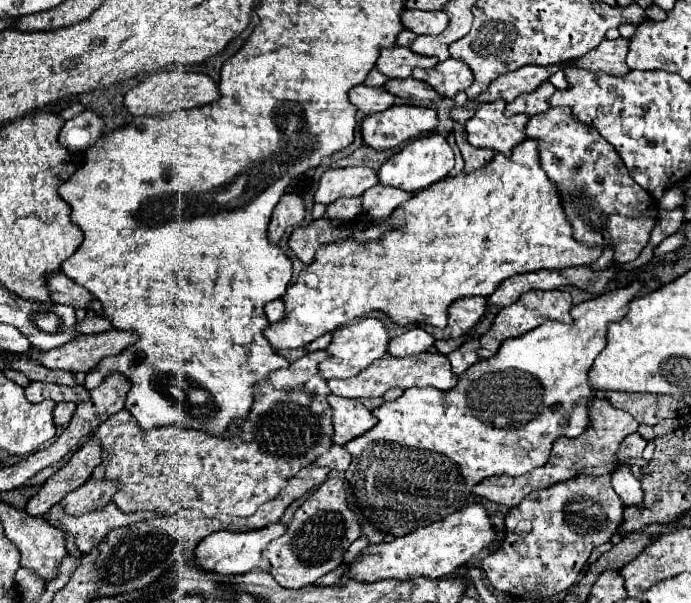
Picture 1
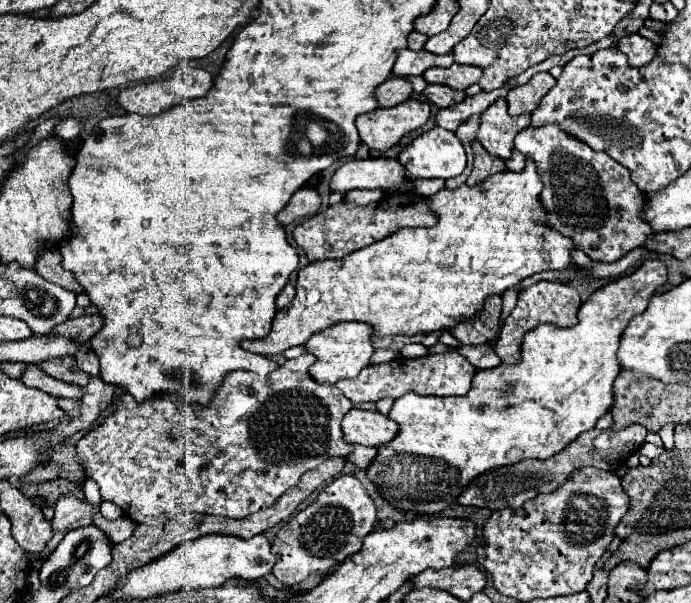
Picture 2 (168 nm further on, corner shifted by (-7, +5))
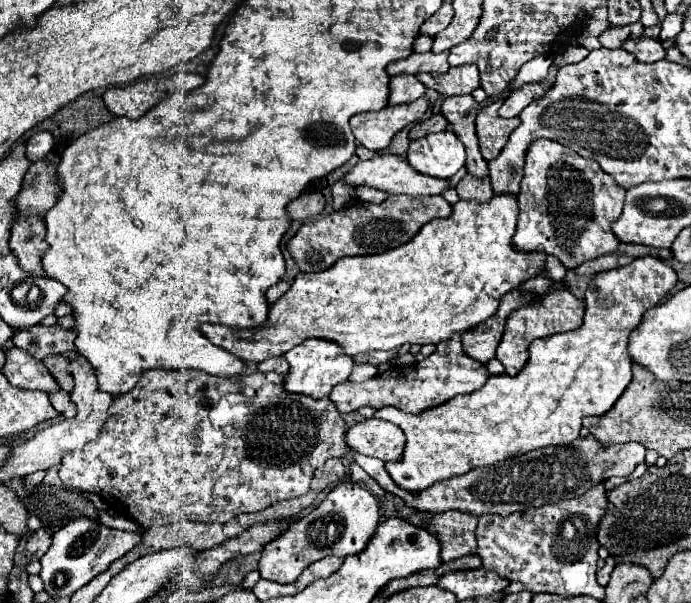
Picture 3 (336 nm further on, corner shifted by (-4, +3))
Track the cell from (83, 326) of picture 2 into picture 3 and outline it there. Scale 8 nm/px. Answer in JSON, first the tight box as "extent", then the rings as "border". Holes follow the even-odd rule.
{"extent":[12,326,76,360],"border":[[[32,326],[28,330],[20,330],[14,334],[12,342],[18,348],[28,350],[38,360],[52,354],[68,354],[74,350],[76,330],[64,330],[60,326]]]}

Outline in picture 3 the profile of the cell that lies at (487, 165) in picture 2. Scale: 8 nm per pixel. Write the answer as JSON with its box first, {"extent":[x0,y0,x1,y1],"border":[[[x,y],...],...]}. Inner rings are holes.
{"extent":[456,174,494,202],"border":[[[466,174],[458,186],[456,186],[456,192],[460,198],[464,200],[478,200],[478,202],[484,202],[484,200],[490,200],[494,196],[492,192],[492,184],[490,184],[490,178],[476,178],[472,174]]]}

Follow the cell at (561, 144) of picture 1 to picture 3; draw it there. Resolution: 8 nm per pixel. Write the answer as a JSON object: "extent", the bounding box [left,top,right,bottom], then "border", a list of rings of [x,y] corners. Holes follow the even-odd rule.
{"extent":[514,138,626,270],"border":[[[538,138],[526,150],[524,176],[518,194],[520,214],[518,214],[516,234],[514,234],[514,246],[518,250],[528,250],[528,252],[544,250],[552,256],[558,256],[568,270],[580,266],[586,260],[612,254],[620,244],[620,240],[612,232],[612,224],[620,218],[624,210],[624,198],[626,198],[626,190],[620,188],[616,180],[600,168],[596,160],[582,158],[576,152],[572,152],[568,146],[562,146],[560,142]]]}

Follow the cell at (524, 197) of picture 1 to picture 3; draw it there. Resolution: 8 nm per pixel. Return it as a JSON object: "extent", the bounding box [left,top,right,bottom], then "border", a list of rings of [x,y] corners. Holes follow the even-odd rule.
{"extent":[200,192,548,362],"border":[[[510,192],[506,194],[496,194],[492,196],[488,202],[476,202],[476,200],[460,200],[452,206],[452,214],[448,218],[436,218],[428,224],[424,224],[420,228],[420,232],[406,244],[398,246],[398,248],[392,248],[392,250],[386,250],[382,254],[370,254],[370,256],[350,256],[350,258],[340,258],[332,268],[324,270],[324,272],[316,272],[316,274],[298,274],[288,290],[288,294],[284,294],[276,304],[270,306],[270,312],[268,312],[268,324],[266,328],[260,326],[256,330],[232,330],[232,328],[226,328],[226,326],[216,326],[216,324],[204,324],[200,330],[204,332],[204,336],[214,342],[216,346],[232,352],[234,356],[242,358],[242,360],[252,360],[252,362],[262,362],[262,360],[268,360],[272,356],[282,356],[286,354],[290,348],[294,348],[296,344],[304,342],[306,338],[326,338],[326,340],[336,340],[336,344],[340,344],[344,348],[344,352],[348,352],[348,356],[356,356],[356,354],[366,354],[366,352],[372,352],[372,350],[392,350],[392,348],[398,348],[402,344],[438,344],[442,340],[448,340],[452,334],[458,334],[458,332],[466,332],[466,330],[472,330],[476,328],[478,324],[486,322],[490,316],[496,314],[498,310],[498,302],[500,298],[510,292],[510,290],[516,290],[520,282],[528,280],[528,278],[534,278],[538,274],[544,272],[546,268],[546,258],[548,254],[546,252],[518,252],[512,244],[512,236],[514,236],[514,226],[516,226],[516,218],[518,218],[518,198]]]}

